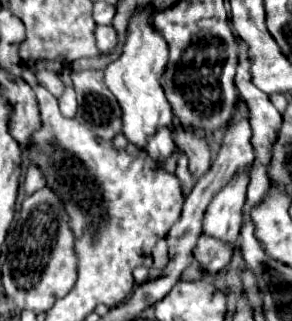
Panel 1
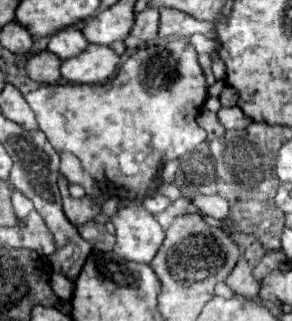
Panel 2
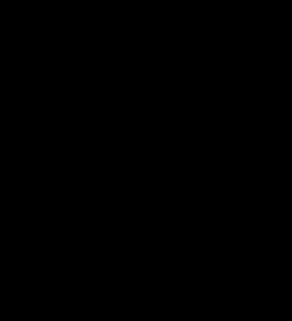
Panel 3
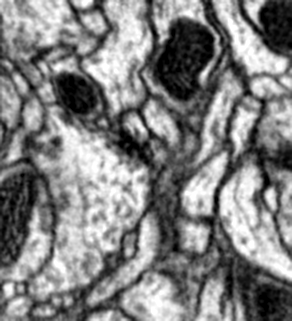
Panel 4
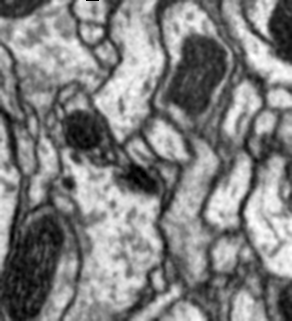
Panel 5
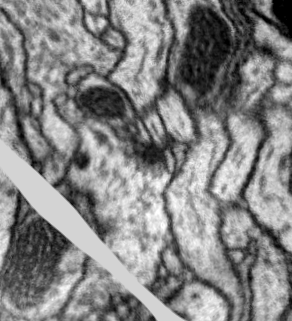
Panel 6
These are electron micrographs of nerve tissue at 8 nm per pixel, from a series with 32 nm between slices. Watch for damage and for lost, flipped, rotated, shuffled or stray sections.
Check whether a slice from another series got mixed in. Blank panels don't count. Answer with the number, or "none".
2

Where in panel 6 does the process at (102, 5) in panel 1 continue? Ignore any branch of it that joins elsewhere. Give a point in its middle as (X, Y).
(97, 26)

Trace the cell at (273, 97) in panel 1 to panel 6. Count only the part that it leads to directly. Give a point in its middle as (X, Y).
(287, 73)

